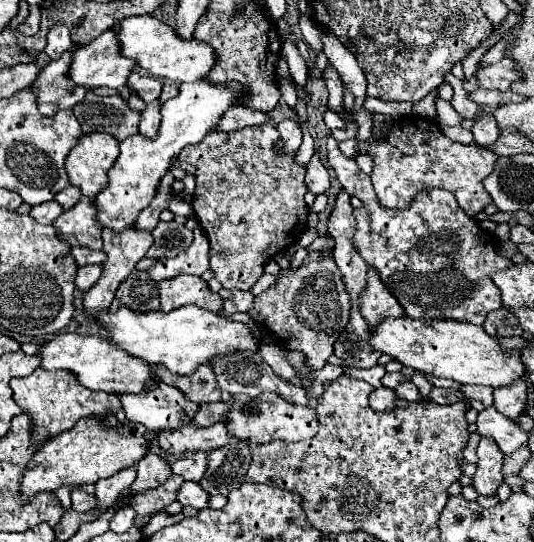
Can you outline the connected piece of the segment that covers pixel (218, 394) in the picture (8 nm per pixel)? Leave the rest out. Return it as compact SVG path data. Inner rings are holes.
M201 365L192 376L174 376L165 367L158 367L156 375L162 378L162 382L170 386L178 386L178 390L184 392L184 396L192 402L218 402L222 400L222 390L218 386L216 375L209 365Z

